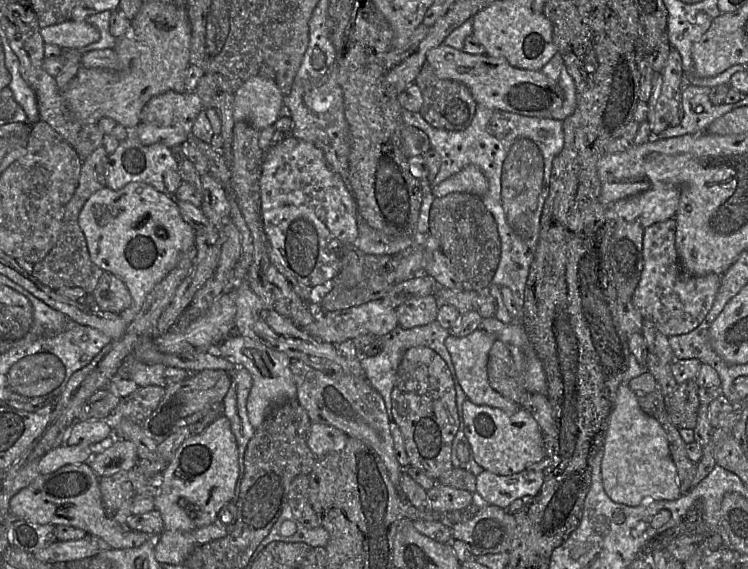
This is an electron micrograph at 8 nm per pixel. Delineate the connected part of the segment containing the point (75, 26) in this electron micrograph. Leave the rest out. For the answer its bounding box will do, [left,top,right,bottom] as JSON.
[40,19,100,49]

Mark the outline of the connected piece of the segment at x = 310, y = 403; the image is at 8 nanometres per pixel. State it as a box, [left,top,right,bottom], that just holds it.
[290,359,406,488]

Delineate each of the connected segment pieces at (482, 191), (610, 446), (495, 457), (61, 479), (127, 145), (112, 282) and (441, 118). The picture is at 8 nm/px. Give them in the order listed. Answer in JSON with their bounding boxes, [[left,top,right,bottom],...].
[[432,165,489,197],[601,385,681,506],[462,399,546,476],[10,463,151,548],[106,132,182,195],[91,273,132,314],[414,63,477,131]]

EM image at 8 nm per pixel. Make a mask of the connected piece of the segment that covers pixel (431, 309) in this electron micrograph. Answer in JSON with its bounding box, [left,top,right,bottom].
[396,295,438,329]

